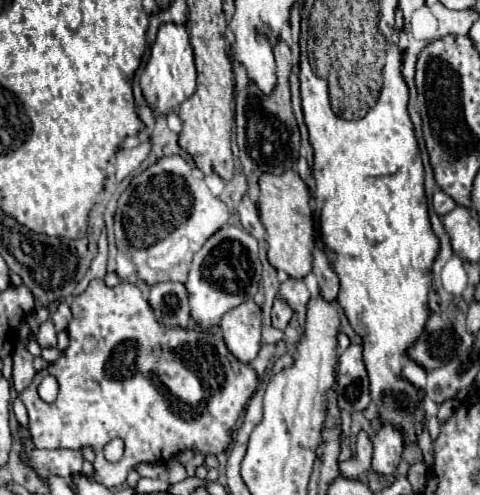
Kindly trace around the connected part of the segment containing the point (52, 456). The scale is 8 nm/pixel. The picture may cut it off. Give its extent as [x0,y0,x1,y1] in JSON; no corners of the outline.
[17,425,83,479]

